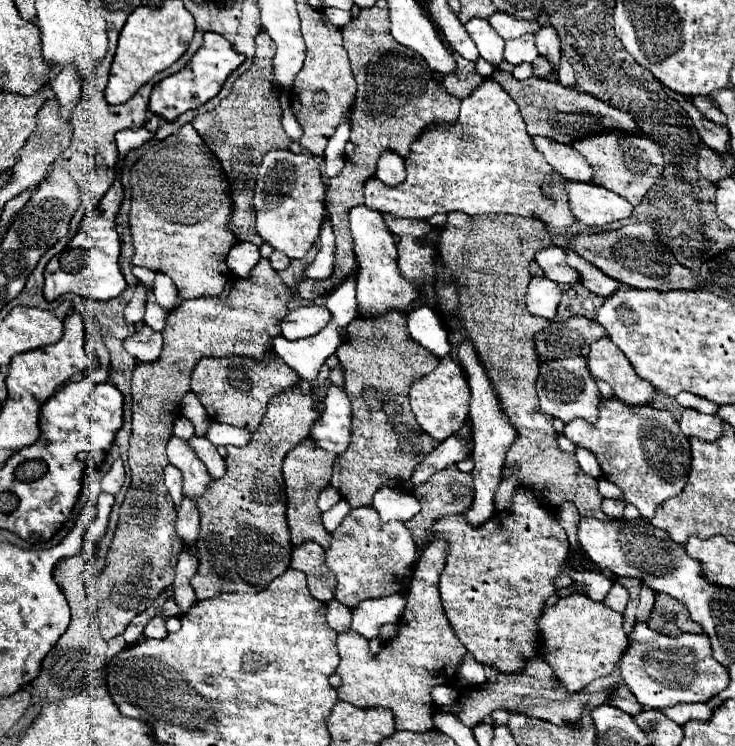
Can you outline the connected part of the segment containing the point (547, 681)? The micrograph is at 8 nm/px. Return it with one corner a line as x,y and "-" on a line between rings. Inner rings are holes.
530,658
522,672
512,672
512,674
500,672
496,684
484,682
480,686
472,686
468,690
468,694
458,698
458,702
462,704
462,710
456,716
468,728
474,728
480,720
490,716
498,708
508,708
510,712
524,712
528,716
542,718
542,720
548,720
552,724
568,724
570,720
580,718
586,696
566,692
566,688
562,688
562,684
558,684
558,680
556,680
556,676
554,676
554,672
546,660

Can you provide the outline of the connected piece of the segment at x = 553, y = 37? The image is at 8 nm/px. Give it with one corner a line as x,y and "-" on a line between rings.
544,24
538,32
536,32
536,46
538,46
538,52
542,56
546,56
554,70
558,68
558,60
560,60
560,38
554,30
552,24

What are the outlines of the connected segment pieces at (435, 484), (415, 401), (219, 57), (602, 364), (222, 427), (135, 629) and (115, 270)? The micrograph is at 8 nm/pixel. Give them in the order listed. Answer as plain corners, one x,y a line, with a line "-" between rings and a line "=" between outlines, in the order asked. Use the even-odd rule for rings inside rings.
452,464
450,468
444,468
444,470
436,472
430,480
426,480
426,484
414,486
412,494
418,496
418,500
422,504
422,510
412,520
406,522
406,528
410,530
410,536
414,538
414,544
416,544
418,552
422,554
424,548
428,546
428,534
430,534
430,530
436,524
438,518
442,518
446,514
462,514
462,510
468,510
468,506
472,504
472,498
474,498
474,484
472,484
470,474
460,472
458,466
=
444,356
430,374
414,380
410,388
410,404
418,424
438,442
446,440
466,424
468,402
470,402
470,388
466,382
466,374
462,366
454,362
450,356
=
206,32
202,48
192,56
192,60
186,64
186,68
164,78
162,82
158,82
152,88
150,110
154,114
158,114
158,104
198,104
198,106
206,104
210,98
214,98
220,92
220,88
226,82
226,78
230,76
230,72
234,72
242,62
244,62
244,56
238,54
224,36
220,36
216,32
=
602,336
602,340
596,340
590,346
588,366
598,380
612,386
618,400
632,408
642,404
650,406
658,398
658,390
652,384
646,384
646,380
634,372
630,360
626,360
622,350
608,336
=
212,422
207,429
206,437
216,447
228,445
243,447
251,440
252,433
228,424
=
156,606
150,608
150,610
146,610
146,612
142,612
142,614
138,614
138,616
128,624
126,632
122,634
124,640
126,640
126,644
134,644
134,642
138,642
138,640
142,638
142,632
144,632
146,620
150,620
150,616
154,616
154,612
158,612
=
116,180
112,188
100,200
100,210
96,206
84,216
70,244
46,266
44,270
44,278
46,278
44,298
46,300
56,300
58,296
66,292
74,292
92,300
112,300
112,298
118,298
128,288
120,272
120,264
118,264
120,238
118,238
116,222
114,222
122,198
124,198
124,188
122,188
122,182

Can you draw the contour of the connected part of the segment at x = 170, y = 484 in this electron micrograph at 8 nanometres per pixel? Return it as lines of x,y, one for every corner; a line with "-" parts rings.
168,464
164,468
164,484
174,500
174,506
178,506
182,502
182,472
176,466

